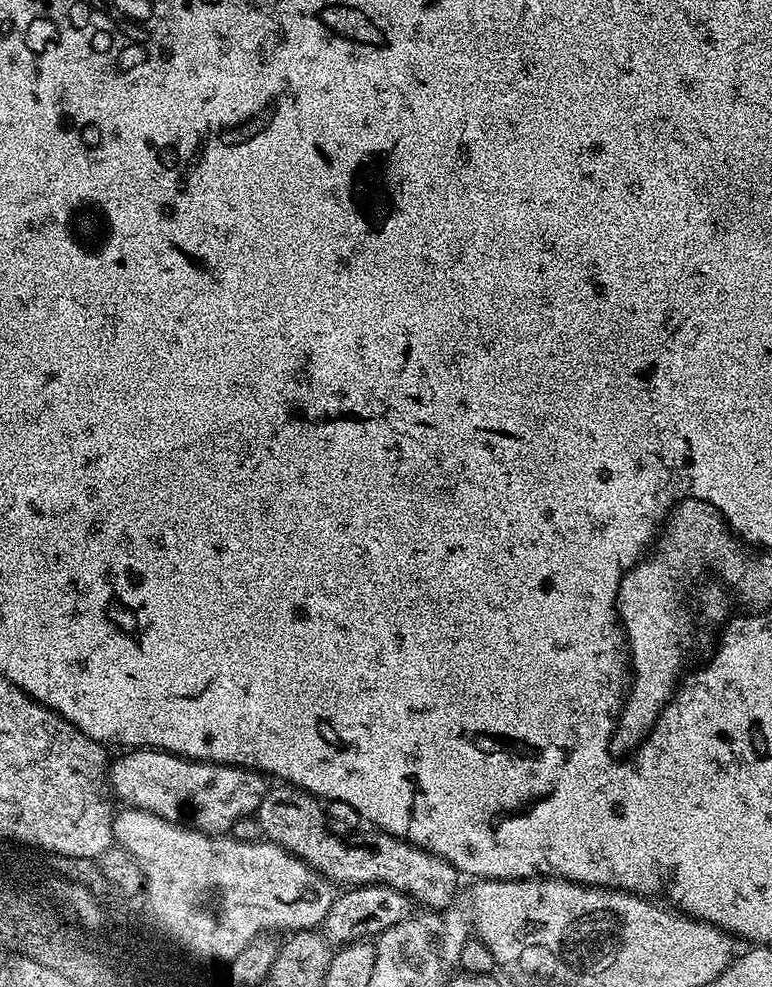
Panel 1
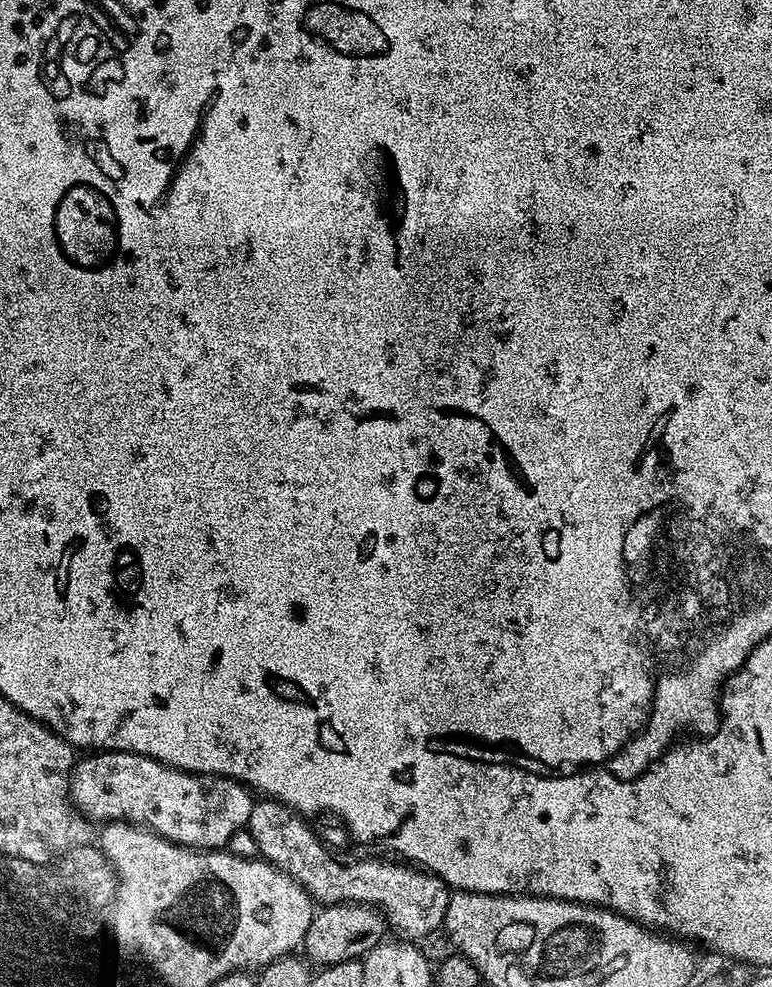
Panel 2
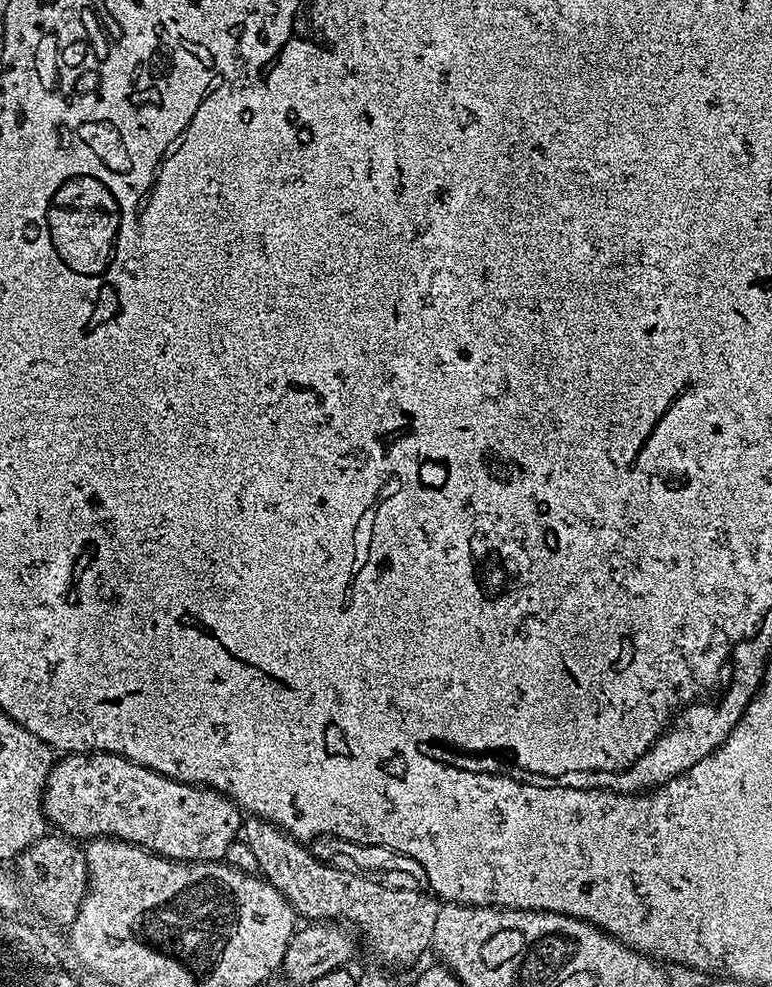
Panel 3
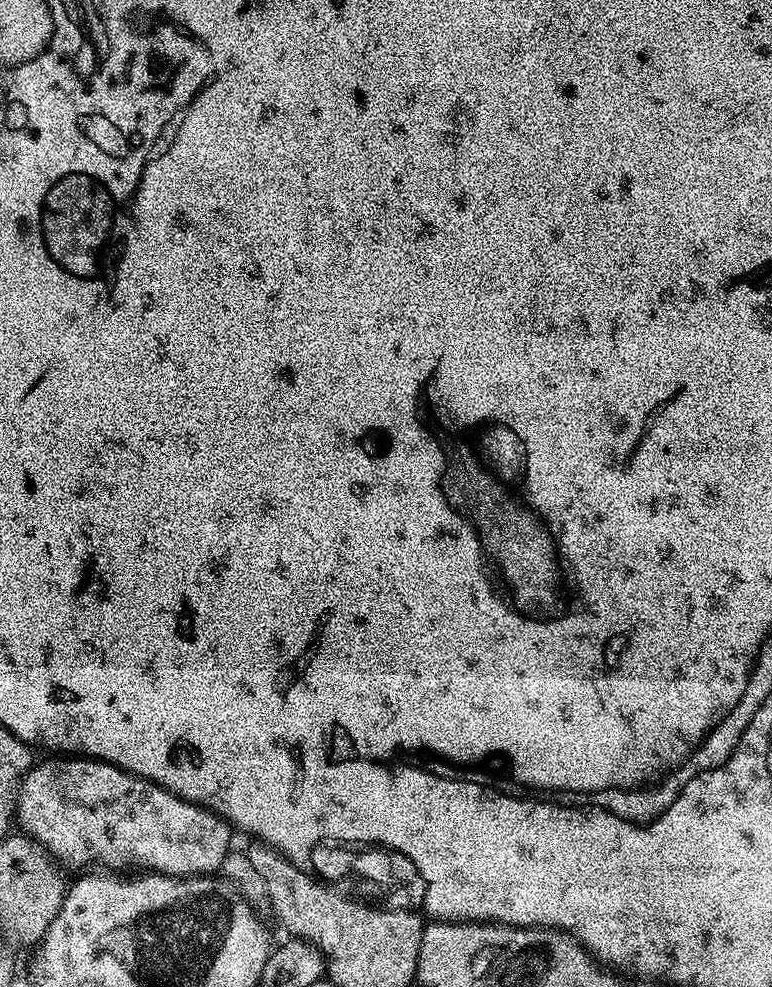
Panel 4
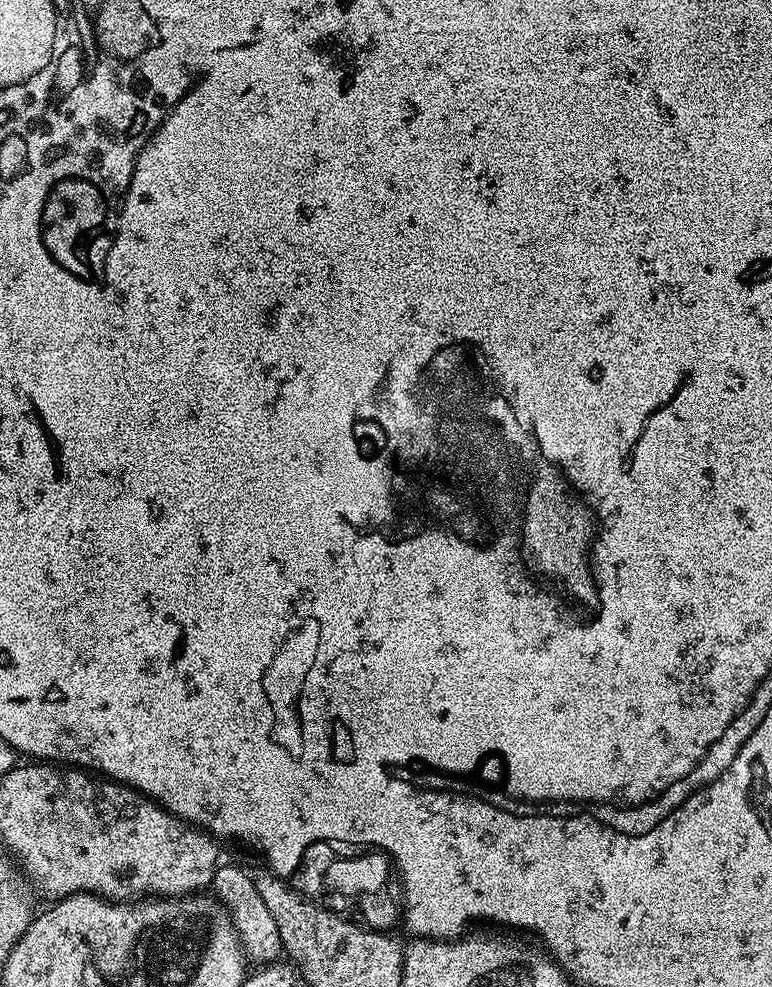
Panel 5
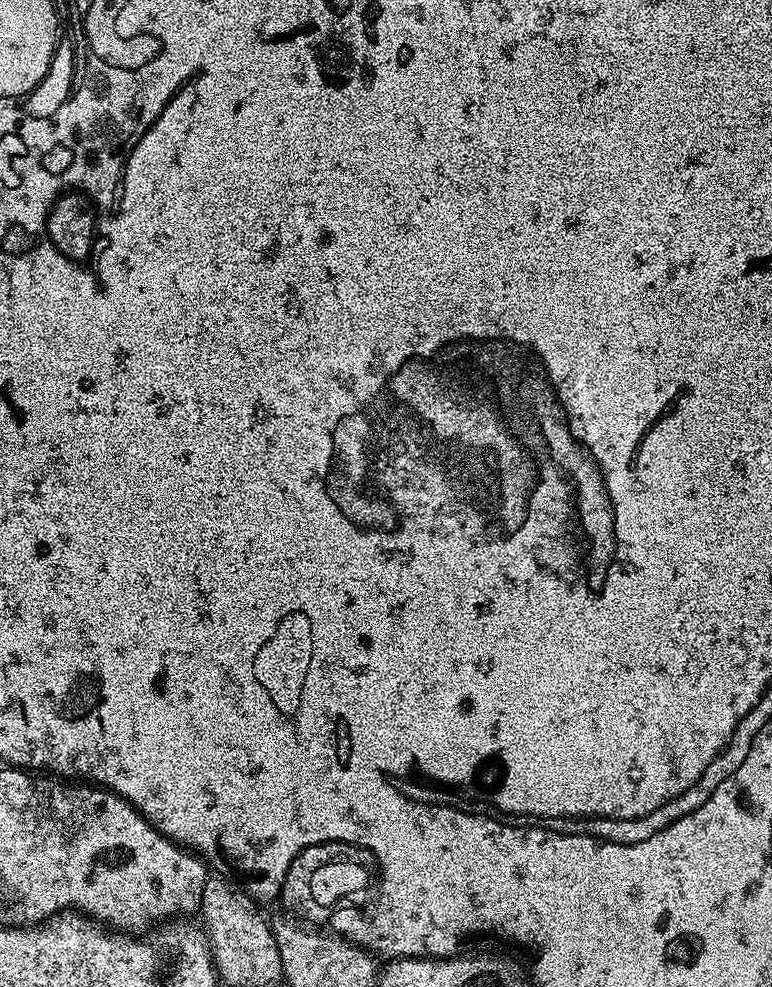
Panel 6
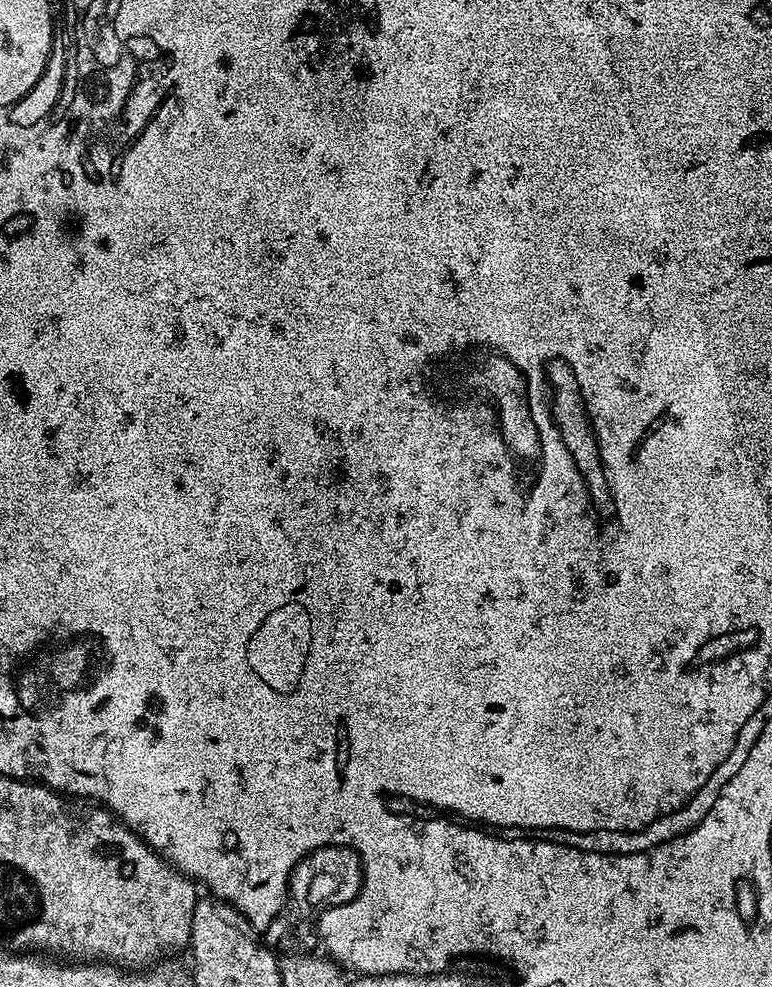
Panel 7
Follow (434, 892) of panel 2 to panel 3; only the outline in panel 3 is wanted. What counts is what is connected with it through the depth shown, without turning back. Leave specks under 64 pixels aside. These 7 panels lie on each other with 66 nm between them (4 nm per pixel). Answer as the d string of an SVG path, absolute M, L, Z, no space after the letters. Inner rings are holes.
M248 816L241 823L239 839L254 850L259 875L288 899L297 917L308 922L357 924L362 940L364 935L369 950L384 964L404 968L414 963L427 948L429 951L441 901L427 891L387 888L376 880L367 880L364 874L324 864L301 841L261 816Z

